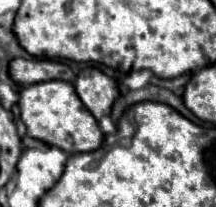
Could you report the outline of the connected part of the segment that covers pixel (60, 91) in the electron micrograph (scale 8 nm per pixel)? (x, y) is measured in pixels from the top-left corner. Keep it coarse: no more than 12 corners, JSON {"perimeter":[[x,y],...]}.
{"perimeter":[[65,81],[19,91],[27,135],[67,153],[103,133]]}

